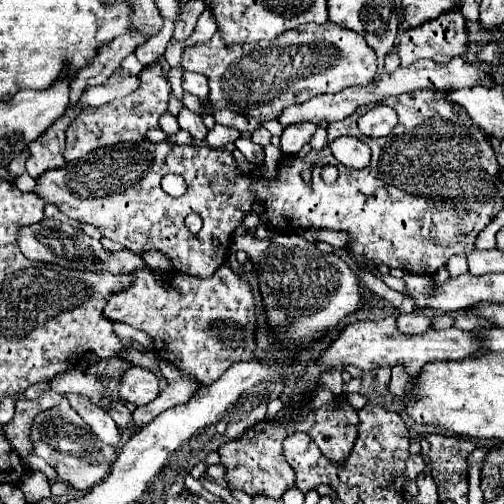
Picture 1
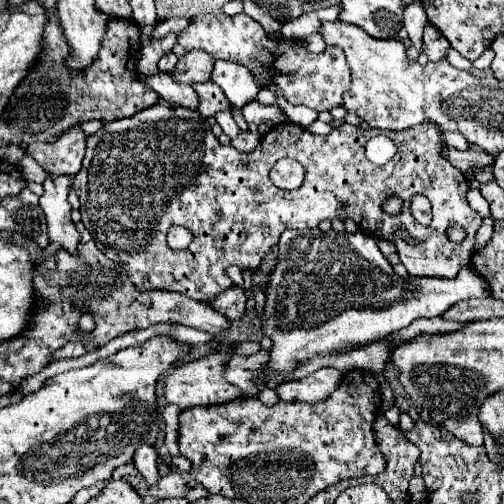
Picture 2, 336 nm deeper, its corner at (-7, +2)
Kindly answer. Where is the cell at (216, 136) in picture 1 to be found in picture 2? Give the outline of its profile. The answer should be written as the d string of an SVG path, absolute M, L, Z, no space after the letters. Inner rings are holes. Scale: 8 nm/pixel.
M250 101L248 105L244 105L242 109L242 115L246 119L246 123L272 123L272 125L278 125L284 121L284 111L278 107L278 105L264 105L264 103L258 103L258 101Z

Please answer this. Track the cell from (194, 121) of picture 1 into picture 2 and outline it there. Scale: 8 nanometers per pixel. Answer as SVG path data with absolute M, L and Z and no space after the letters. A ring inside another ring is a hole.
M158 71L154 75L144 77L144 81L148 83L150 89L154 89L168 103L184 105L188 109L196 109L198 107L198 97L196 97L194 89L190 85L184 85L180 81L174 81L174 77L168 75L168 73Z

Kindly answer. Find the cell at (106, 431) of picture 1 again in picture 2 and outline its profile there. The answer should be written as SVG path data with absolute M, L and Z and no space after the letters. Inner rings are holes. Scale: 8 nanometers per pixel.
M142 445L134 455L134 465L142 473L142 477L148 481L148 485L156 485L160 481L158 467L156 467L156 449L150 445Z

